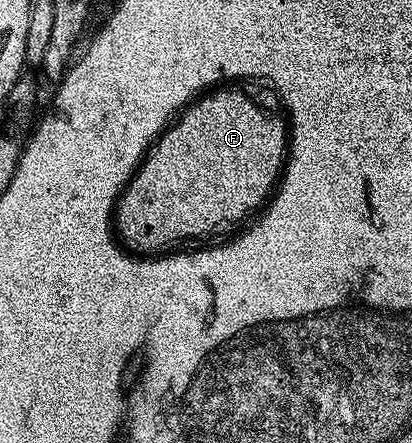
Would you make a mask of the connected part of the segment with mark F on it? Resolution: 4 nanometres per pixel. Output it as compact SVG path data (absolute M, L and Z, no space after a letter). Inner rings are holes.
M223 89L196 98L159 136L158 146L179 147L179 151L152 150L131 176L131 182L124 187L115 204L113 227L128 252L159 253L174 248L171 246L182 239L211 235L230 223L241 222L246 215L254 216L268 202L285 166L288 128L284 120L282 123L269 112L262 111L249 96L239 91L219 90Z

